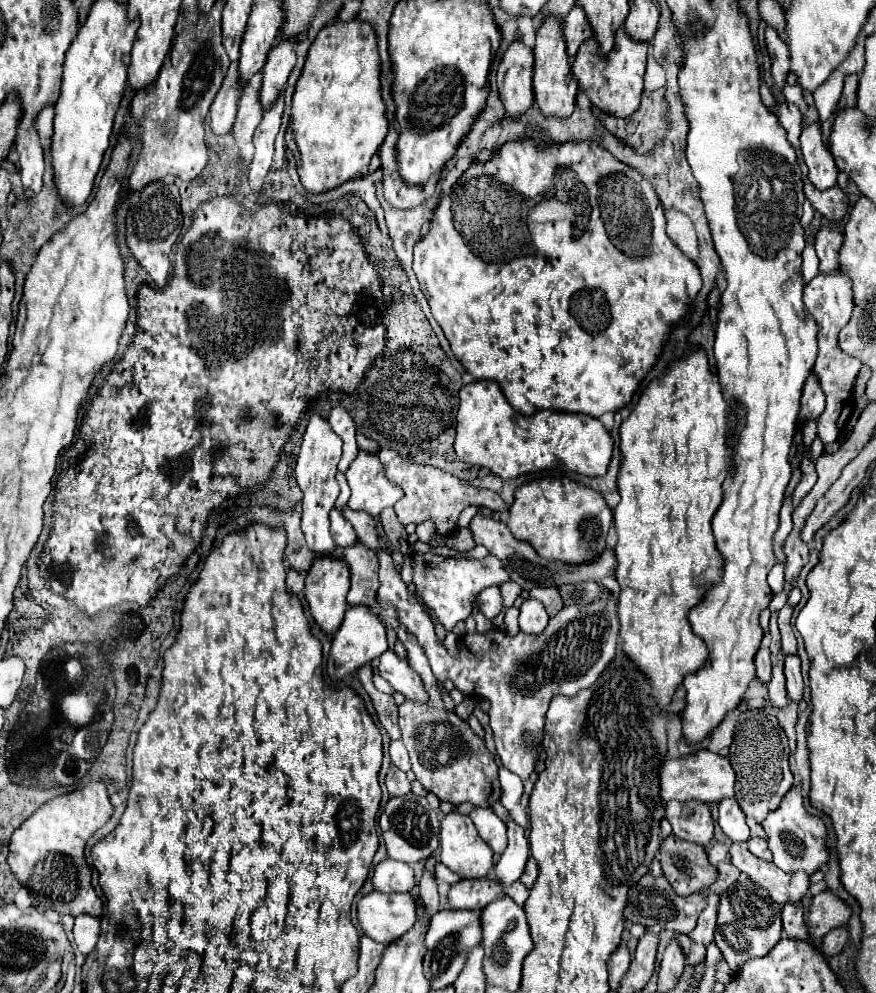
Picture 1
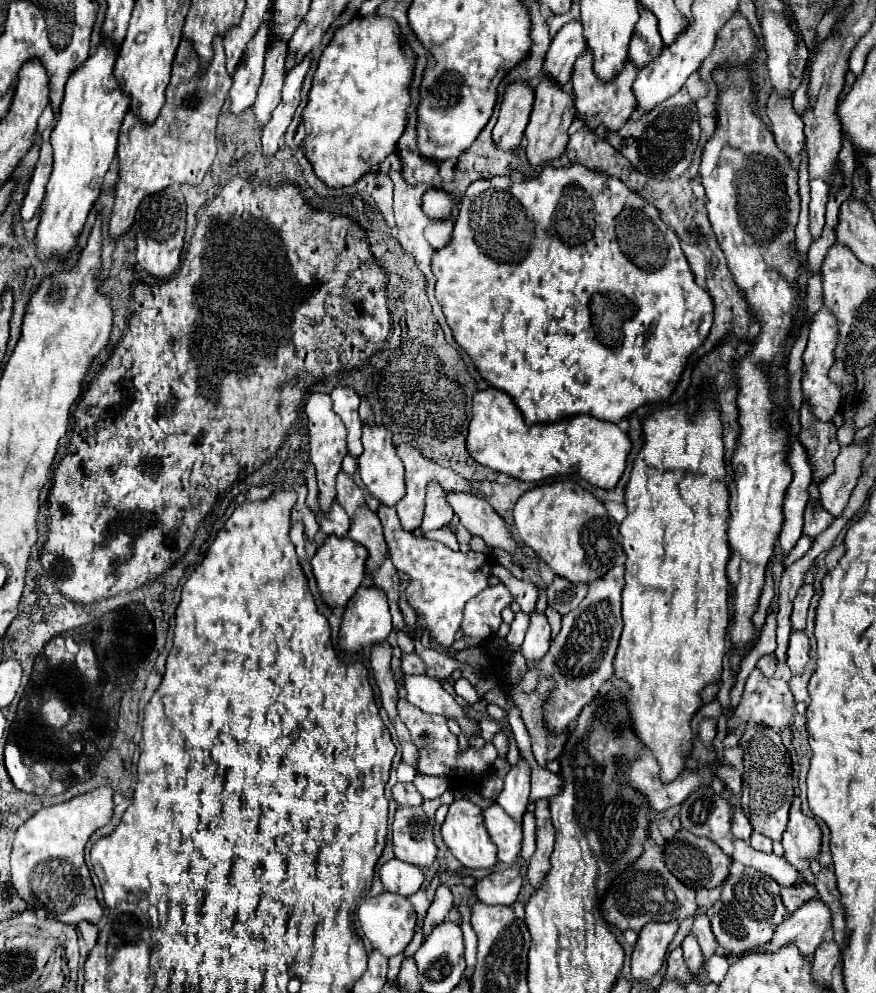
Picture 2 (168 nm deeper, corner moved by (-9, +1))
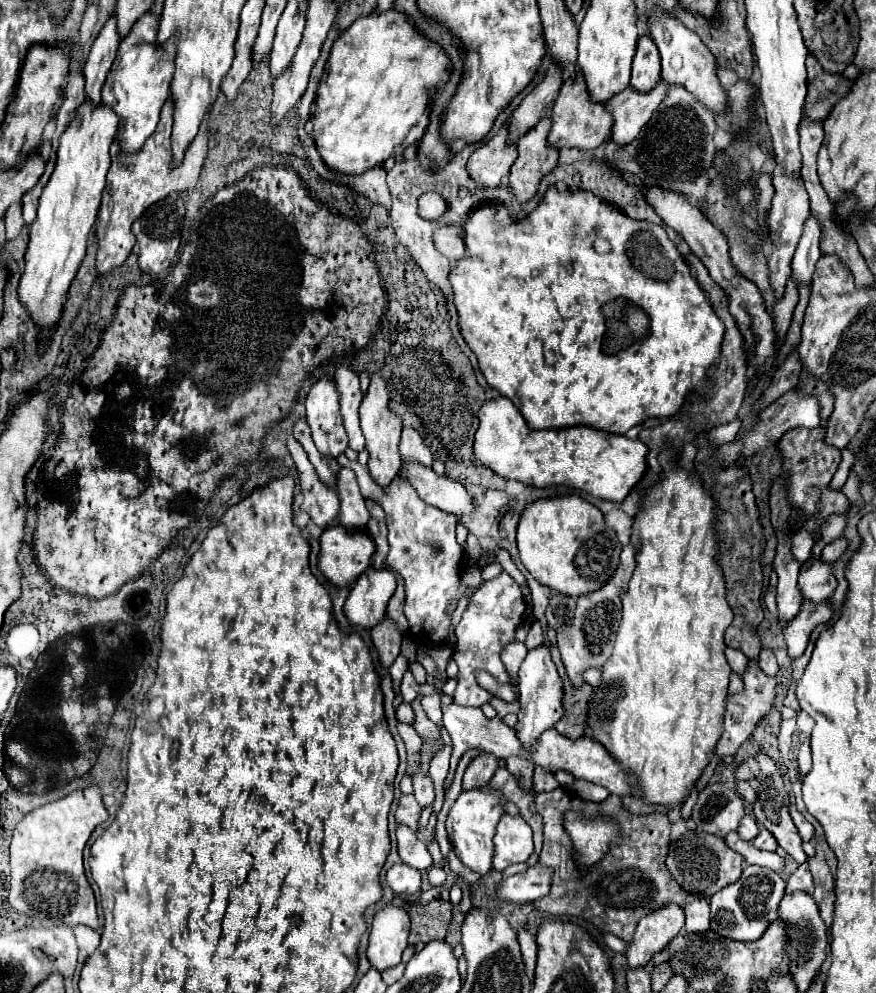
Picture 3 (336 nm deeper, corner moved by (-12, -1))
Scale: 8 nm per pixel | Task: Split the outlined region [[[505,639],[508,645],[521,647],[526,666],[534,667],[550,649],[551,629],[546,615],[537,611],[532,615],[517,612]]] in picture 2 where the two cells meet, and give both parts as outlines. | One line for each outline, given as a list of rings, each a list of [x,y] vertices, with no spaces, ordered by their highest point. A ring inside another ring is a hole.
[[[517,612],[514,621],[510,625],[510,632],[506,636],[506,643],[510,646],[522,647],[523,640],[526,636],[526,631],[529,628],[530,618],[529,615]]]
[[[533,612],[529,615],[530,624],[523,640],[521,653],[526,666],[534,667],[548,653],[551,644],[551,629],[545,614]]]

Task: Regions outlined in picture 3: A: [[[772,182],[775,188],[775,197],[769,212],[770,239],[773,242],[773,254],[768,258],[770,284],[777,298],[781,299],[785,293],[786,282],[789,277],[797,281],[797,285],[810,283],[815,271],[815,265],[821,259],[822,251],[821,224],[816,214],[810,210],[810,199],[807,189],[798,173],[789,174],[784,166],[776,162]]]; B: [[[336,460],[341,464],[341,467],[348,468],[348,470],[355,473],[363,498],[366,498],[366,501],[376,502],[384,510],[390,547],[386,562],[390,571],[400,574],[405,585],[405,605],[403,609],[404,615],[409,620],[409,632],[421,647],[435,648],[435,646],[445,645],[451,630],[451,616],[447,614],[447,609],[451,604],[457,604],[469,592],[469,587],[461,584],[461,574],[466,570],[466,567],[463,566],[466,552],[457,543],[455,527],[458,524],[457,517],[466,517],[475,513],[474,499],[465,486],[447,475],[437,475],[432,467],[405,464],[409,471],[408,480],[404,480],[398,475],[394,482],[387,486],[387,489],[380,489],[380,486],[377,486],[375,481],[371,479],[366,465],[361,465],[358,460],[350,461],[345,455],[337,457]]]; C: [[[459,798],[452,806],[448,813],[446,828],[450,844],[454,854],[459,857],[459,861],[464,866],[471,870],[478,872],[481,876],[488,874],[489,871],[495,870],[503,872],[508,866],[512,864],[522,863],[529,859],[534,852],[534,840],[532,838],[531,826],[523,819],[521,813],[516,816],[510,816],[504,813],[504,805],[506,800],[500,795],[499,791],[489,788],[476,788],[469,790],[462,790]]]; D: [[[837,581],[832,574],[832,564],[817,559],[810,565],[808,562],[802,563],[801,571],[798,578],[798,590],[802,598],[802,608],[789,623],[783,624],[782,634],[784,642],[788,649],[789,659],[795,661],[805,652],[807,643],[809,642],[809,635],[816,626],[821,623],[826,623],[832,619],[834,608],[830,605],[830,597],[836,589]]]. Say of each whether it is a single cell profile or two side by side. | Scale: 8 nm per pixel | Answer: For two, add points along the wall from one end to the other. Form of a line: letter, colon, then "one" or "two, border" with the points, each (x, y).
A: two, border (811, 212), (803, 223), (802, 233), (790, 261), (791, 275)
B: two, border (407, 481), (428, 504), (452, 513), (456, 517)
C: two, border (504, 813), (496, 823), (496, 829), (492, 837), (494, 845), (492, 869)
D: two, border (828, 600), (826, 599), (818, 604), (806, 601), (802, 603)

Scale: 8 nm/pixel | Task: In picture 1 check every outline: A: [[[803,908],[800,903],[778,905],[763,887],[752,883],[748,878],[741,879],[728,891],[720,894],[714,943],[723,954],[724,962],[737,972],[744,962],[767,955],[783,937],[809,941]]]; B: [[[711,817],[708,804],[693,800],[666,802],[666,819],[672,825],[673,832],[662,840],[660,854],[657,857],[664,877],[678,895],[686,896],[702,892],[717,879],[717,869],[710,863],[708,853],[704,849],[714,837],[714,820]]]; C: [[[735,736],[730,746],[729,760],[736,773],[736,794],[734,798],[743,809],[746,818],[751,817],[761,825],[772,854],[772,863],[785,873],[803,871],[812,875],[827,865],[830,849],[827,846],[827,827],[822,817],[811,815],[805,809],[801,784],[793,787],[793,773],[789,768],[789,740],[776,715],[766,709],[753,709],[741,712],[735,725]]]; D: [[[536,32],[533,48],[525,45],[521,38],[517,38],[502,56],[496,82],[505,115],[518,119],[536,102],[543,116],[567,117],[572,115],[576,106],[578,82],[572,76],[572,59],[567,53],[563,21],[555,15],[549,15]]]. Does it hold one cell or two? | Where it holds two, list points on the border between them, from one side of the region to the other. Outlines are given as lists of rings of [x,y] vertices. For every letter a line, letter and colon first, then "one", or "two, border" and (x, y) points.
A: two, border (782, 906), (781, 924), (783, 936)
B: two, border (672, 835), (675, 834), (680, 838), (695, 842), (703, 848)
C: two, border (792, 786), (784, 794), (778, 806), (760, 823)
D: two, border (532, 48), (534, 69), (531, 74), (531, 84), (534, 101)

